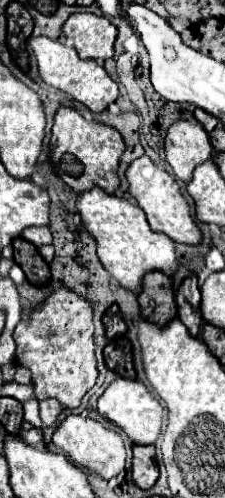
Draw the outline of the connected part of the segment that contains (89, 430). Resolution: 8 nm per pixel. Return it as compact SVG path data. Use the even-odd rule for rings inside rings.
M67 415L61 421L61 425L55 429L53 443L59 449L63 449L73 463L85 467L87 471L91 471L103 479L115 477L125 467L125 445L123 445L121 435L111 429L105 429L99 421L95 421L91 417Z

